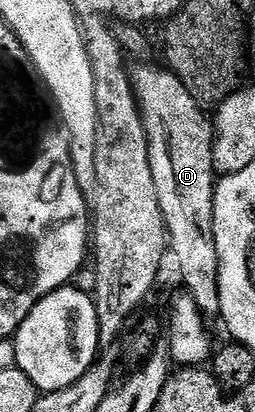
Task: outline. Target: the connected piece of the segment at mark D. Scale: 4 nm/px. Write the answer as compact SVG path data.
M141 63L139 65L137 72L136 69L131 73L132 78L132 88L136 91L136 103L140 105L140 117L142 118L142 122L144 123L144 129L146 130L146 134L148 135L148 149L150 150L150 170L154 170L154 187L158 190L158 206L162 206L162 214L164 215L164 221L166 222L166 226L168 227L168 238L170 241L170 252L171 255L176 255L176 260L178 263L184 267L184 284L189 293L198 294L199 299L201 301L204 300L212 300L215 301L218 296L218 277L220 274L220 263L218 262L218 254L216 253L216 243L214 242L214 202L212 201L214 197L216 197L216 185L218 183L218 173L216 170L216 159L214 158L214 154L212 153L212 141L214 139L214 124L211 119L208 120L204 117L206 114L205 109L201 107L201 105L191 96L191 92L182 84L182 82L178 79L177 76L174 75L167 67L161 66L162 68L156 69L151 63Z

